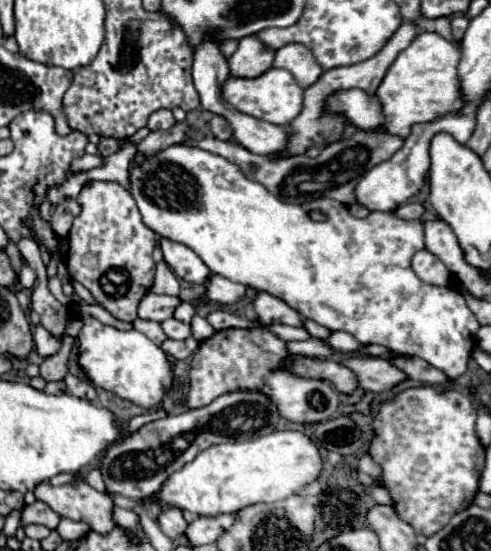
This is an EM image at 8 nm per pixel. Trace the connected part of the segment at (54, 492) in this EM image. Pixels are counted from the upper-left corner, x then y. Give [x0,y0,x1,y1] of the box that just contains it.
[33,476,115,534]

